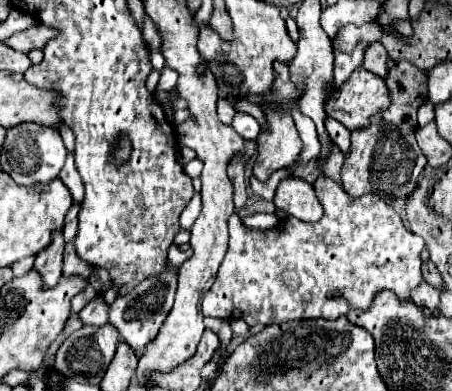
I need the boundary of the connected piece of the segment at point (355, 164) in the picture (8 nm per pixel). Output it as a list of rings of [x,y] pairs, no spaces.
[[[389,59],[387,67],[389,71],[385,83],[391,93],[391,105],[383,109],[383,113],[375,113],[367,129],[357,129],[351,133],[351,147],[341,167],[341,183],[351,197],[375,193],[387,201],[407,199],[427,163],[415,139],[417,109],[427,97],[427,75],[409,61],[395,63]]]

